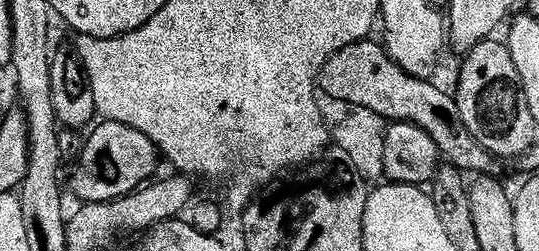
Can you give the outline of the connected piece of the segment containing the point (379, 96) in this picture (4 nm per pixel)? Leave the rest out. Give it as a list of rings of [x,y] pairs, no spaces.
[[[371,38],[359,40],[333,54],[333,58],[329,58],[321,70],[318,91],[331,100],[349,104],[352,109],[368,108],[383,116],[387,122],[421,126],[421,130],[425,130],[425,134],[437,142],[440,157],[463,174],[472,172],[475,178],[502,177],[504,161],[485,150],[485,146],[481,146],[481,142],[469,134],[469,126],[461,122],[461,110],[454,95],[450,91],[442,92],[431,80],[405,74],[405,70],[393,62],[382,43],[375,41],[374,44],[373,41]]]

